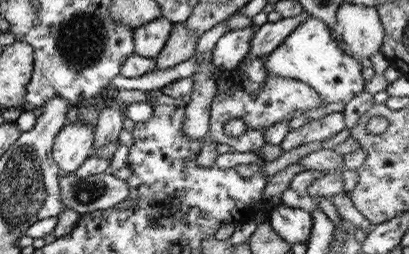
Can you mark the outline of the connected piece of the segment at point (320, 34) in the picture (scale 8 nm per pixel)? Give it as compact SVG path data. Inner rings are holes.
M306 16L270 53L263 63L267 75L291 77L303 81L317 94L321 103L346 103L363 91L364 80L360 76L358 58L342 52L336 40L330 36L327 25L320 19Z

